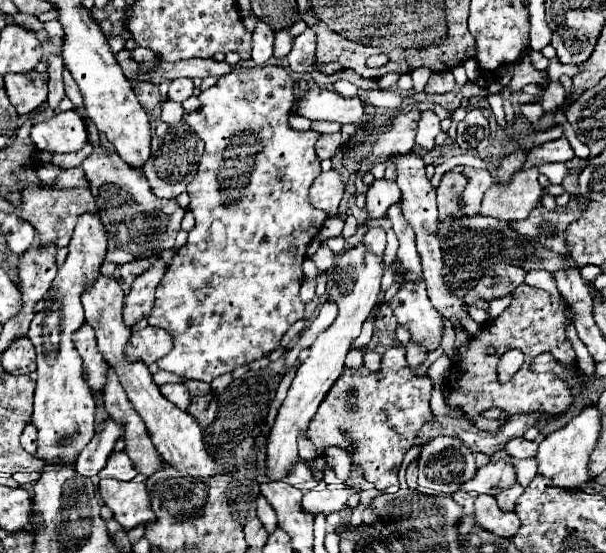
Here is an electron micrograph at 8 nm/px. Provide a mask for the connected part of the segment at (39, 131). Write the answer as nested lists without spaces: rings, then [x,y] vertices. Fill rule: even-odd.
[[[79,110],[59,112],[31,128],[31,140],[45,152],[79,152],[87,144],[87,122]]]

